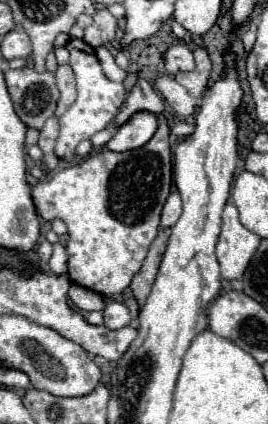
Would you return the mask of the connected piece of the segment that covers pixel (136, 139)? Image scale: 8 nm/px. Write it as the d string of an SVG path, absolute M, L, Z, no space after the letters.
M137 112L127 124L117 128L115 136L107 142L113 152L127 152L145 146L157 130L157 116L151 112Z

